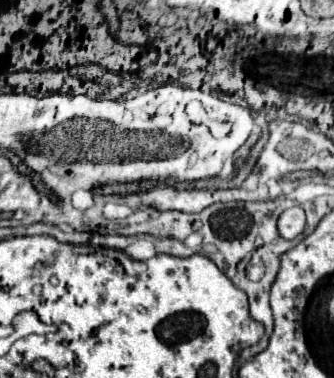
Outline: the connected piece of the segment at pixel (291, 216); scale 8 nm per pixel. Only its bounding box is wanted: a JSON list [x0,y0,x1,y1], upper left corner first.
[278,207,306,239]

